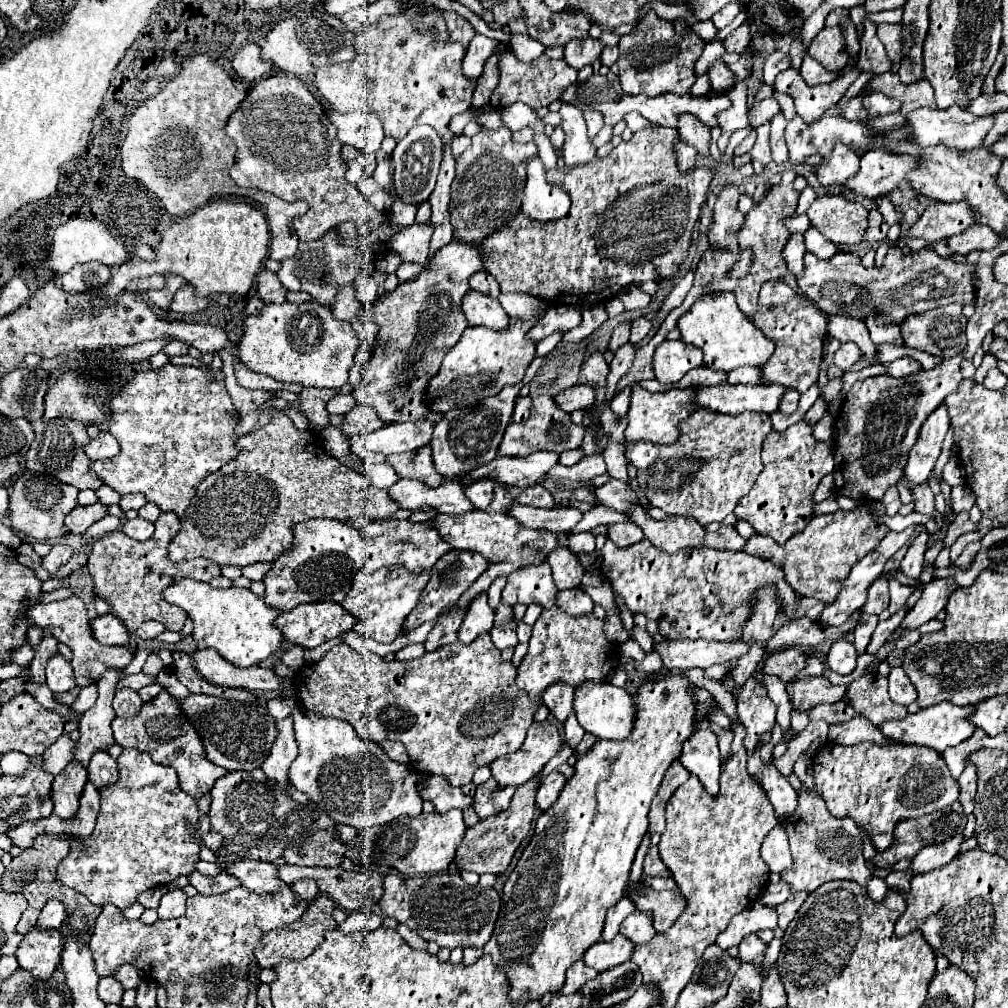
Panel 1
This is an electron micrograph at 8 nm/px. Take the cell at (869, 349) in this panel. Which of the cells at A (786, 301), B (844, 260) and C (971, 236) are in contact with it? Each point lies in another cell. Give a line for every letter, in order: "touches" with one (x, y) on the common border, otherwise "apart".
A: touches (826, 326)
B: touches (847, 315)
C: apart

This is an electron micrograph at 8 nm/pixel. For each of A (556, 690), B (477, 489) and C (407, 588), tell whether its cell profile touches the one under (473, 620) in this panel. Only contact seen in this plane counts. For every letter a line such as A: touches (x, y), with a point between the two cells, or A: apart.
A: apart
B: apart
C: apart

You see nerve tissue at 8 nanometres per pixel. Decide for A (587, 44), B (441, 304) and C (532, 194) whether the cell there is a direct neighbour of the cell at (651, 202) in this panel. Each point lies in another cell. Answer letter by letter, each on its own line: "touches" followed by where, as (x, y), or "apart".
A: apart
B: touches (482, 256)
C: touches (551, 219)

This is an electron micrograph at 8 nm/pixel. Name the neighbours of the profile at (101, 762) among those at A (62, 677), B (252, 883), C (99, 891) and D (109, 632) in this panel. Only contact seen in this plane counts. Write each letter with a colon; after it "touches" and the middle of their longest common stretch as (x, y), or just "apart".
A: apart
B: apart
C: touches (117, 776)
D: apart

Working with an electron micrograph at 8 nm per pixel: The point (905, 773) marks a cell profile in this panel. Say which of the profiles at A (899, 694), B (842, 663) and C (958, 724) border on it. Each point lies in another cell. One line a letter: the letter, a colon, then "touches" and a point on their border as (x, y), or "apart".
A: apart
B: apart
C: touches (919, 744)

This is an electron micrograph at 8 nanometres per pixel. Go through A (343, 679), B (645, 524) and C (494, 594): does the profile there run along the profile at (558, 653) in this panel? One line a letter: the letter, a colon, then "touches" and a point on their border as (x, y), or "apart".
A: touches (522, 688)
B: apart
C: apart

